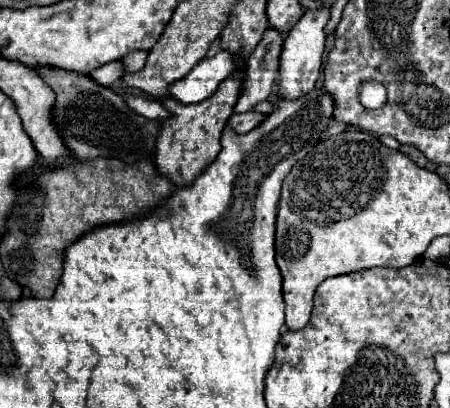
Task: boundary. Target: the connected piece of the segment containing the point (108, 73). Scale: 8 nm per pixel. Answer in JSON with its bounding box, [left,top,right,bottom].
[90,61,124,85]

